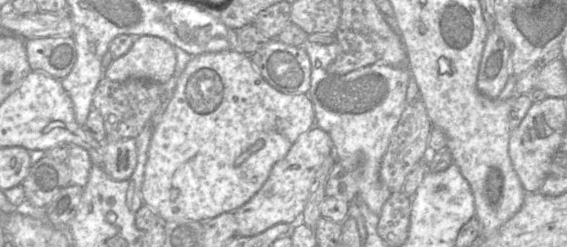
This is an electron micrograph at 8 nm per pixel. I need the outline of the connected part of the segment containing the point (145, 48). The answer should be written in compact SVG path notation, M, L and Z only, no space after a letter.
M141 35L126 54L113 60L104 76L112 81L140 78L164 84L173 76L176 62L172 44L157 36Z

